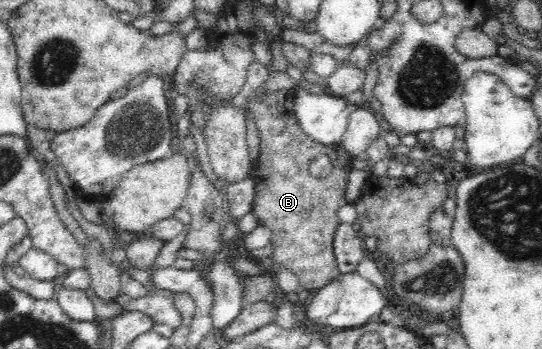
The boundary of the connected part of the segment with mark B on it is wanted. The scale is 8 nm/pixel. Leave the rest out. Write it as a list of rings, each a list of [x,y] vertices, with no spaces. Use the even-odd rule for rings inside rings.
[[[276,91],[264,95],[254,93],[248,99],[246,106],[254,117],[258,135],[260,136],[260,155],[258,155],[257,168],[254,180],[258,183],[254,199],[252,213],[258,218],[260,224],[264,224],[272,231],[271,244],[271,268],[268,273],[276,275],[281,269],[286,268],[294,272],[298,278],[298,291],[316,291],[324,287],[330,280],[336,279],[340,274],[336,257],[333,252],[333,239],[340,221],[336,212],[345,205],[345,189],[349,175],[353,169],[351,153],[344,150],[343,144],[320,145],[304,133],[294,113],[294,93],[291,91]],[[320,155],[327,155],[333,163],[332,173],[325,179],[314,178],[309,173],[309,164]]]

